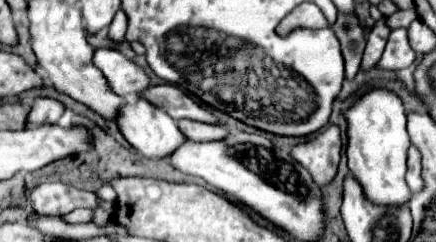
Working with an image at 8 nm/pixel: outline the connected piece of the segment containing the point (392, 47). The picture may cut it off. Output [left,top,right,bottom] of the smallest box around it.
[377,28,415,70]

